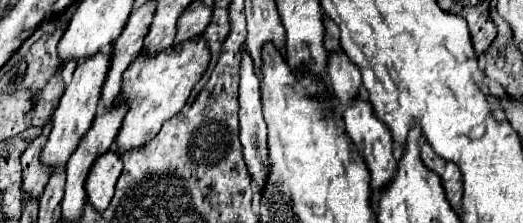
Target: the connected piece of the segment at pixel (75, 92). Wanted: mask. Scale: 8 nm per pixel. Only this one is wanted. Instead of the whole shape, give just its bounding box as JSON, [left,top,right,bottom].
[42,52,110,170]

